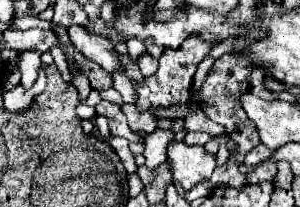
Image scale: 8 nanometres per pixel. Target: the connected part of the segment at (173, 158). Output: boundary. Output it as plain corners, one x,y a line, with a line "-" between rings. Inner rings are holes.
179,141
169,143
167,161
173,181
185,191
189,191
201,179
209,179
215,169
215,157
205,153
203,147
189,147

